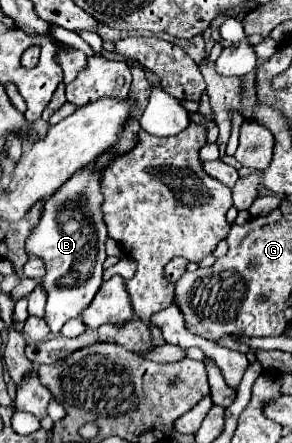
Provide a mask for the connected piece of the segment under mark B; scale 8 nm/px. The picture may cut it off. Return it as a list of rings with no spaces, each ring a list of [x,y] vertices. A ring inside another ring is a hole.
[[[87,165],[45,201],[39,227],[35,227],[27,241],[27,253],[31,257],[41,257],[47,267],[47,275],[43,277],[43,285],[47,289],[45,321],[53,333],[59,333],[69,319],[81,317],[103,283],[101,275],[103,261],[107,257],[107,227],[103,223],[103,213],[99,211],[99,203],[103,199],[99,197],[101,171],[91,173],[91,167],[93,165]]]

